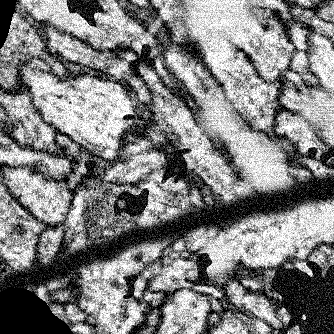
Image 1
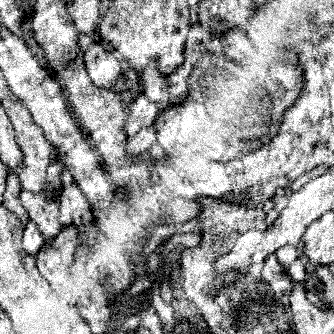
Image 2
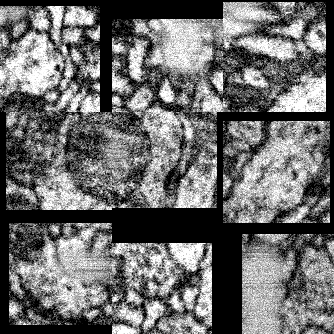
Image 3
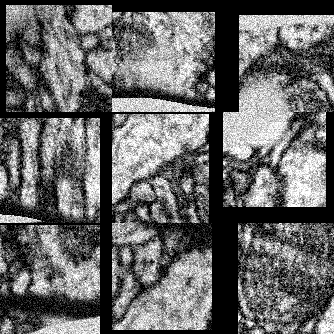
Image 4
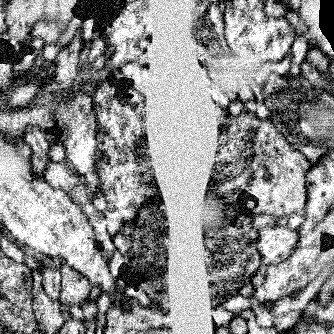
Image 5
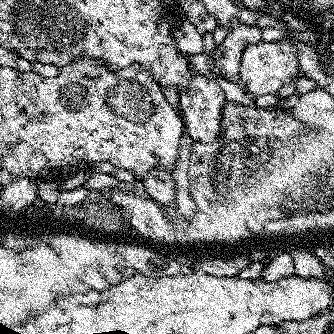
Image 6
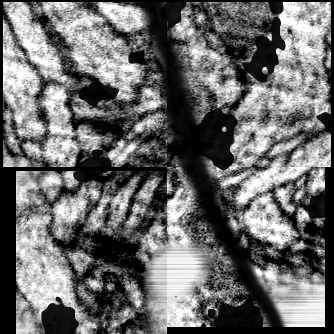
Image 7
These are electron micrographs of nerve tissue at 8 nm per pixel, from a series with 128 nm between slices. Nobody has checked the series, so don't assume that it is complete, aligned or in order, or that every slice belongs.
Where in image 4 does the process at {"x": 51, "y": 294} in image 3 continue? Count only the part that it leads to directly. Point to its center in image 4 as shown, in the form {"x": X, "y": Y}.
{"x": 62, "y": 64}

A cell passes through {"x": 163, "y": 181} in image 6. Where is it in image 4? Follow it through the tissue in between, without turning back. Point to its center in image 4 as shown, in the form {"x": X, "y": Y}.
{"x": 123, "y": 232}

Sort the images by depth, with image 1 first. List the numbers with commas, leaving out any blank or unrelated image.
1, 2, 7, 6, 4, 5, 3

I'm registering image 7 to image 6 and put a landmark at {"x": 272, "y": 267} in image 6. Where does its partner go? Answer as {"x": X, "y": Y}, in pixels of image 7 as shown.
{"x": 76, "y": 278}

